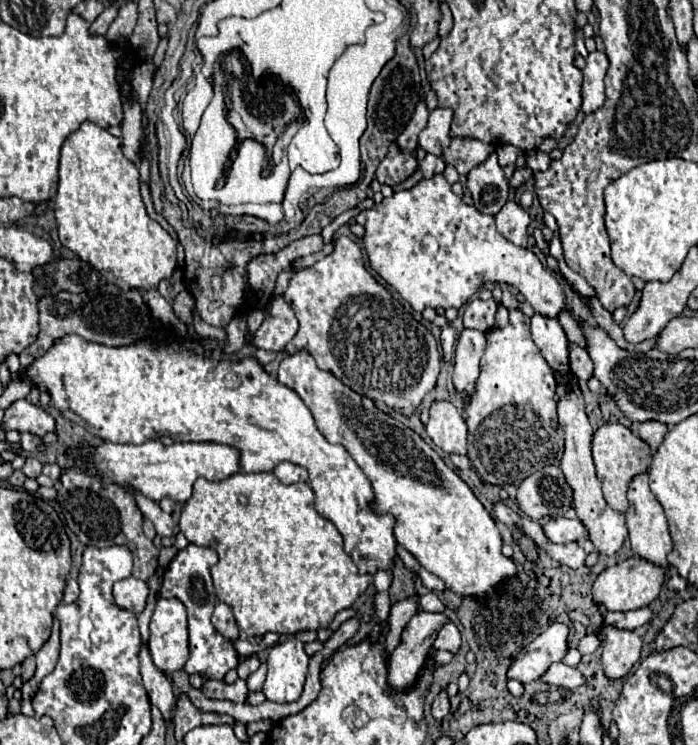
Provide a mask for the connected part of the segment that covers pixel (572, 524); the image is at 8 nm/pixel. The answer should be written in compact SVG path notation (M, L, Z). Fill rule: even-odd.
M565 516L561 518L549 518L545 524L543 524L543 530L547 534L547 538L555 544L567 544L567 542L577 542L581 540L583 536L587 536L585 532L585 526L581 524L579 518L575 520L569 520Z

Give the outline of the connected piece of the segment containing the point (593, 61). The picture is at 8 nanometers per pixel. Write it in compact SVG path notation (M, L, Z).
M593 52L587 56L587 64L583 68L583 84L581 84L581 96L583 96L581 110L585 114L595 112L605 102L603 78L607 68L609 68L609 60L605 52Z

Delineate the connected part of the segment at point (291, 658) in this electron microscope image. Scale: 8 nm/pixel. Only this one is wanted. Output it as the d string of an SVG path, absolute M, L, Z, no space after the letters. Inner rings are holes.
M289 636L269 650L267 680L263 684L263 694L267 700L277 704L289 704L299 700L309 662L303 648L303 642Z

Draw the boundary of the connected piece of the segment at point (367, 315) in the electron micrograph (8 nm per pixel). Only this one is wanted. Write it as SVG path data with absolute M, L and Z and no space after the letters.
M339 236L329 256L299 270L291 278L283 298L291 304L299 320L299 332L285 346L287 354L295 354L303 348L309 350L319 368L335 374L355 392L381 400L403 414L413 414L423 396L435 386L439 374L439 352L433 334L421 322L413 320L413 316L405 312L405 308L365 270L361 248L349 236Z

